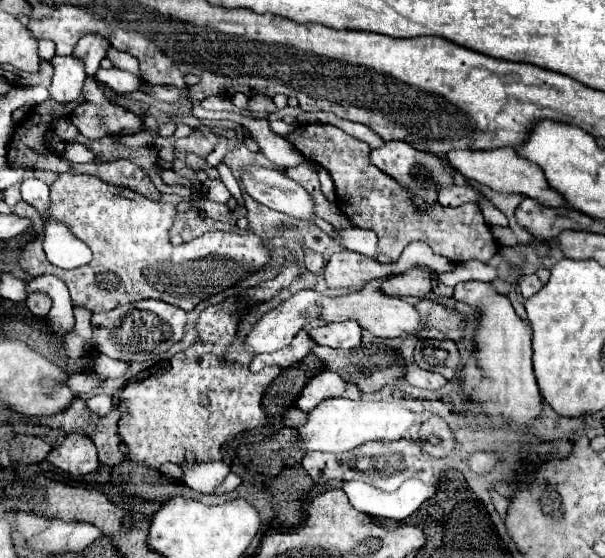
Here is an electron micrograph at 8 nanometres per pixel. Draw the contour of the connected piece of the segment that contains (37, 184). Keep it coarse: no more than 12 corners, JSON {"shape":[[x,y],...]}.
{"shape":[[39,178],[21,182],[21,196],[41,216],[49,214],[49,186]]}

